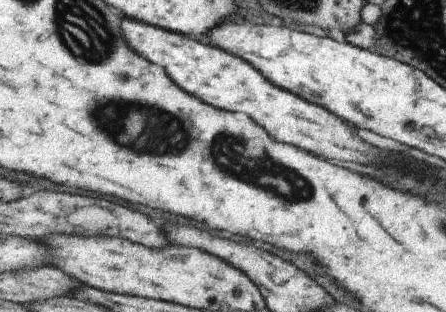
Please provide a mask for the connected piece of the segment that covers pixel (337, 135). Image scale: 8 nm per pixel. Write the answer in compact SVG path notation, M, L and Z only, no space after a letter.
M129 16L123 18L121 30L127 44L143 58L163 66L177 86L221 110L249 114L261 128L265 128L279 142L293 144L305 152L335 162L347 160L347 162L367 164L367 162L387 160L385 152L359 140L351 132L351 128L343 124L337 116L301 100L301 96L295 96L289 90L283 90L281 86L267 80L263 72L257 70L253 64L223 48L213 46L204 39L149 26Z

